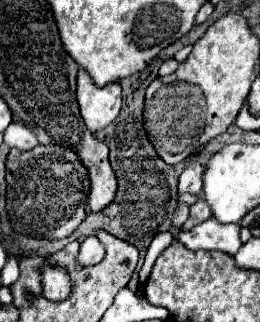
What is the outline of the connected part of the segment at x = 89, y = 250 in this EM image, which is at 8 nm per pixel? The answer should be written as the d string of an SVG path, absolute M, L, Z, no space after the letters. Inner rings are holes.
M89 236L83 240L81 250L79 250L79 264L83 266L93 266L105 258L105 246L95 238Z

